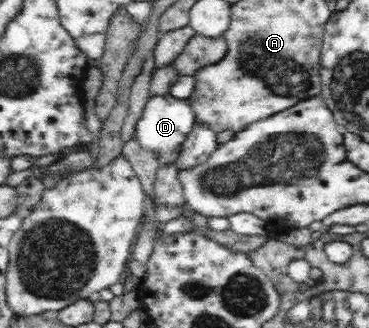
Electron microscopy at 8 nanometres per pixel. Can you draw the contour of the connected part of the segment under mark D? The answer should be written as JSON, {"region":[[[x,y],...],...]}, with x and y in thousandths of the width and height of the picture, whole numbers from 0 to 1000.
{"region":[[[458,284],[415,287],[401,296],[385,348],[363,387],[363,430],[382,454],[428,476],[436,466],[474,466],[501,430],[504,412],[523,393],[526,341],[499,302],[480,302]]]}

